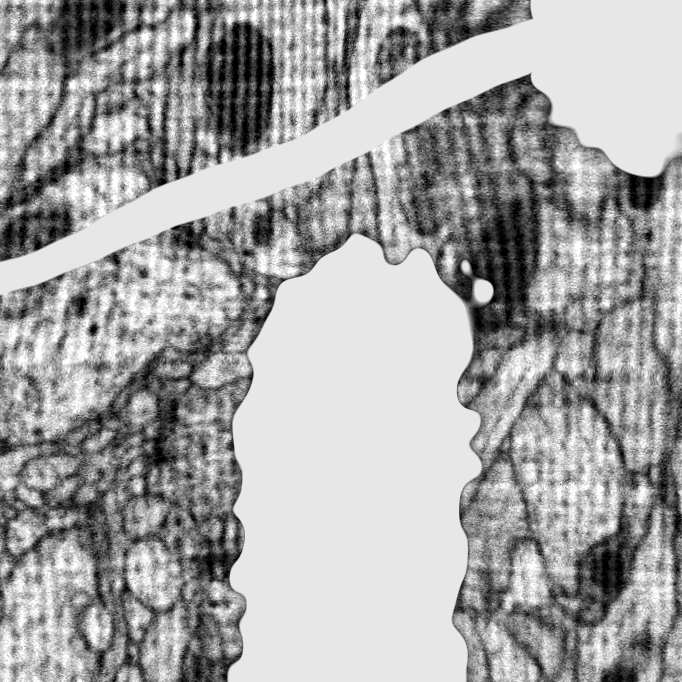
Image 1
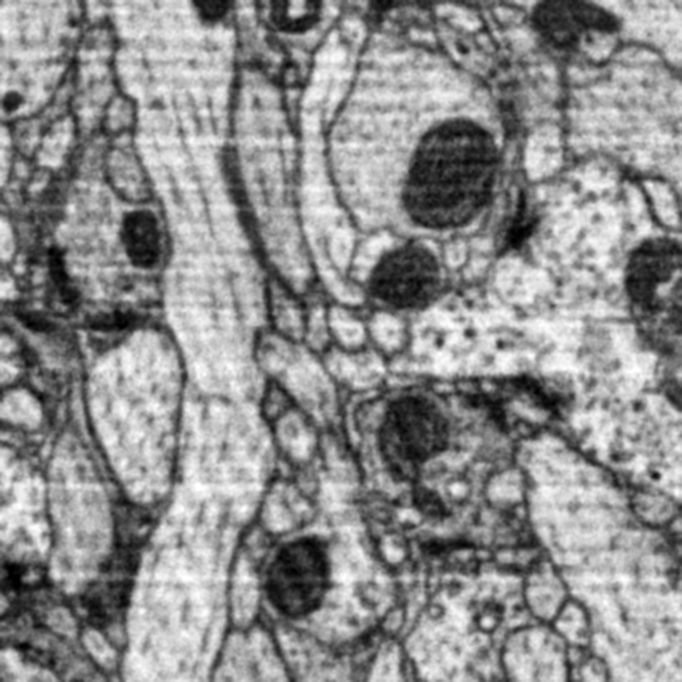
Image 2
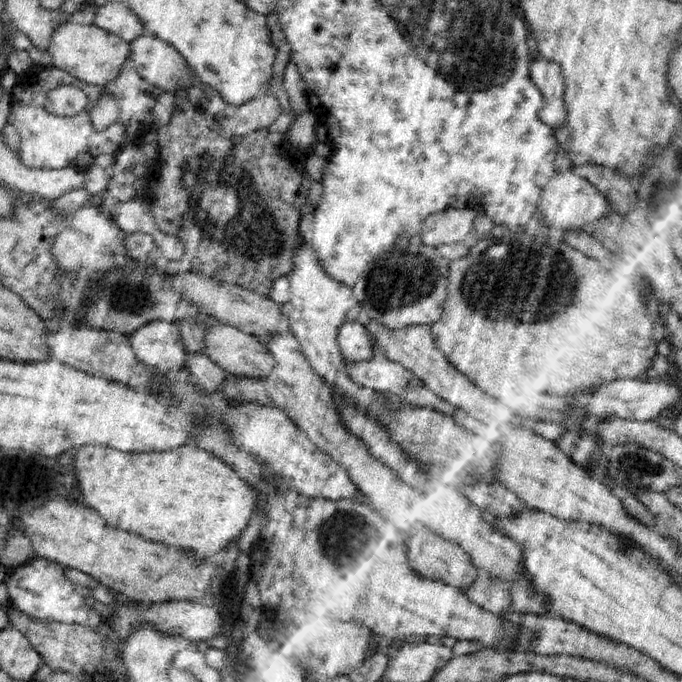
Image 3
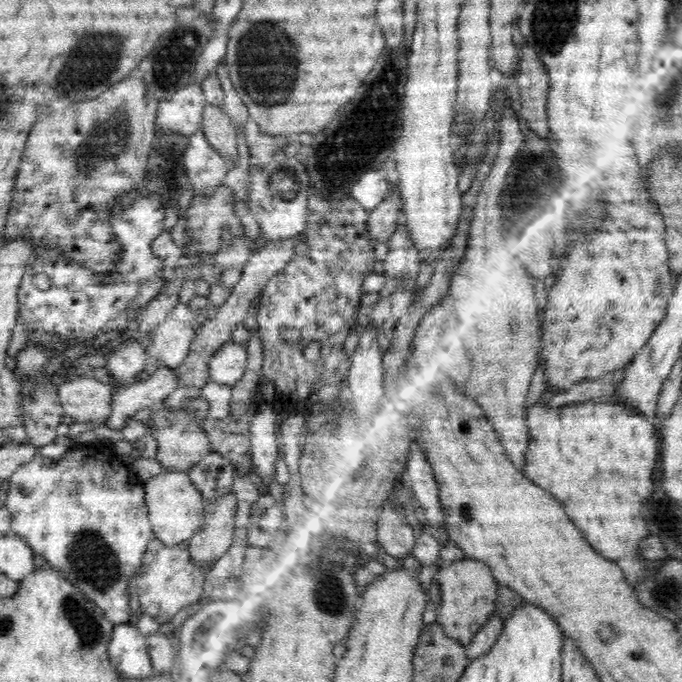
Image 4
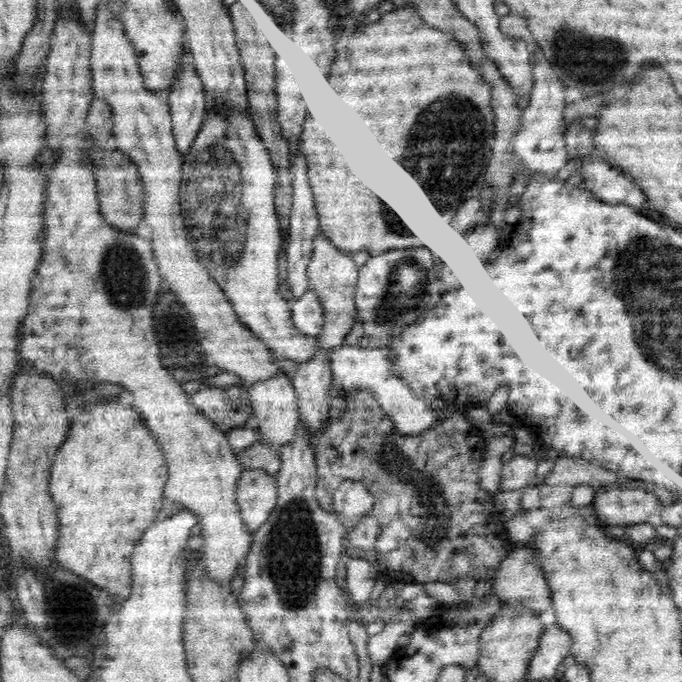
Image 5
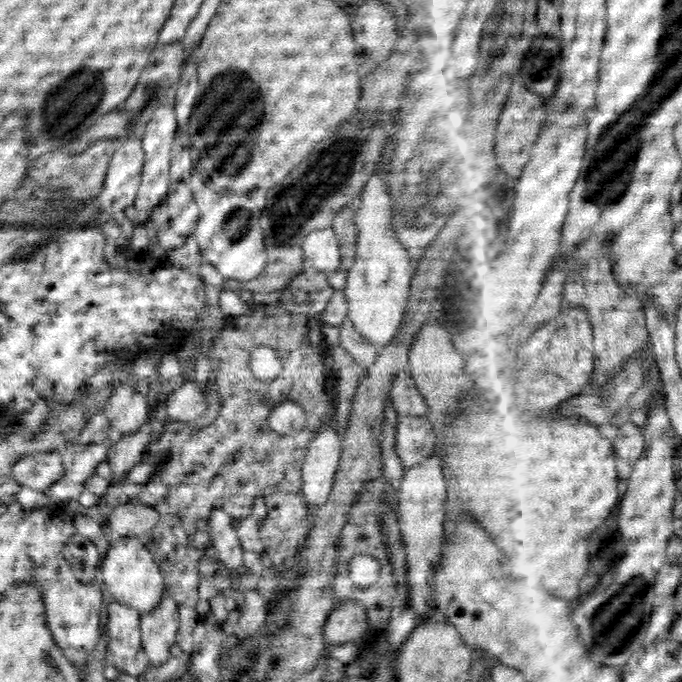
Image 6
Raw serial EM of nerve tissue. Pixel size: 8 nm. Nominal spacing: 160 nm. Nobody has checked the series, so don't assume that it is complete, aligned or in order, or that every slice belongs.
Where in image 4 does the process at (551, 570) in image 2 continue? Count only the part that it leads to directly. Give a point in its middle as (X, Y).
(183, 443)

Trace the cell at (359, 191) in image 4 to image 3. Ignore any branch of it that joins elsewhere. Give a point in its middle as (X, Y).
(353, 343)

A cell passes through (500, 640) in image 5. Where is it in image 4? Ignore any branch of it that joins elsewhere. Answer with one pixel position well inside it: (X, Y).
(176, 508)

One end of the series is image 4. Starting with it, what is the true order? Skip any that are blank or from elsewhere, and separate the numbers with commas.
4, 6, 1, 5, 3, 2

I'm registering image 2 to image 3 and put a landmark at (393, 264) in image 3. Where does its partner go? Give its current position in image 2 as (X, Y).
(427, 284)

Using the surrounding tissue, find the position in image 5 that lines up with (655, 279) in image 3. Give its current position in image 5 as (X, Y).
(474, 42)

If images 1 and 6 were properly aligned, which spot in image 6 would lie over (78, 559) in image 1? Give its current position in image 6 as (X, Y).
(65, 571)

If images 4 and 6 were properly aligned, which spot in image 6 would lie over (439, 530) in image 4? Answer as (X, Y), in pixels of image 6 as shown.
(402, 587)

